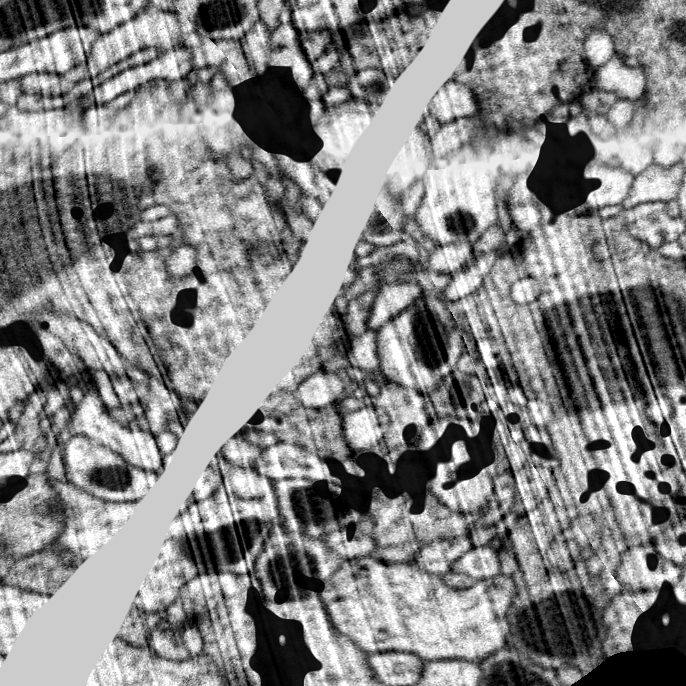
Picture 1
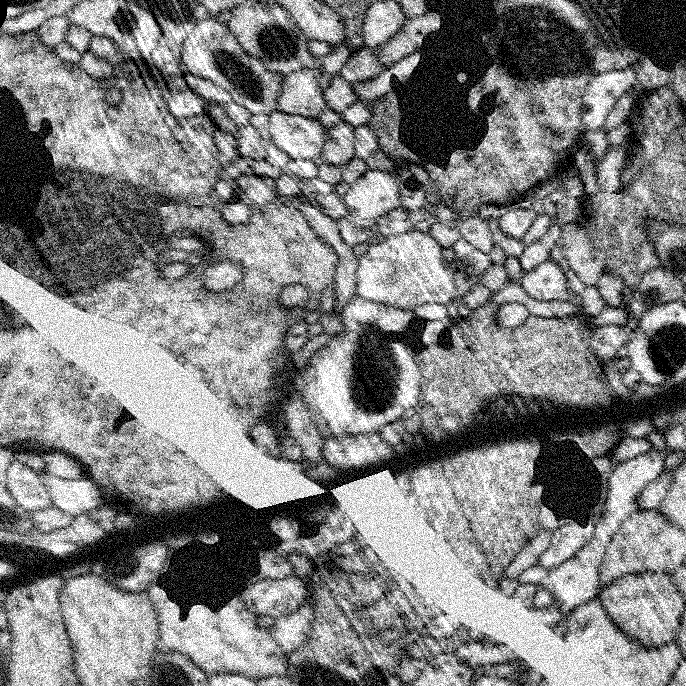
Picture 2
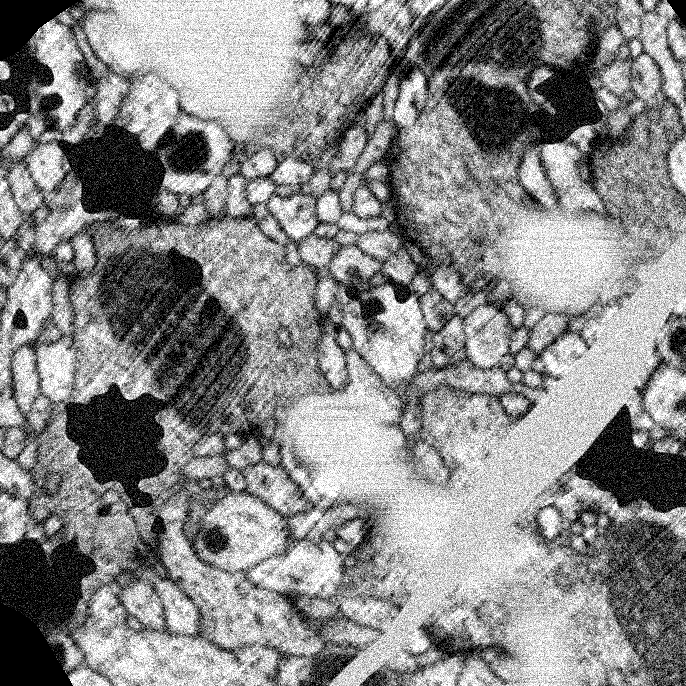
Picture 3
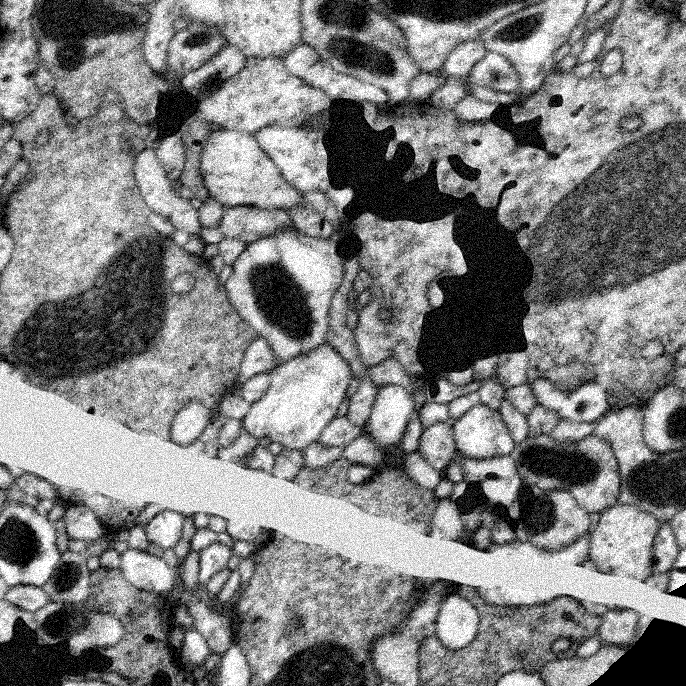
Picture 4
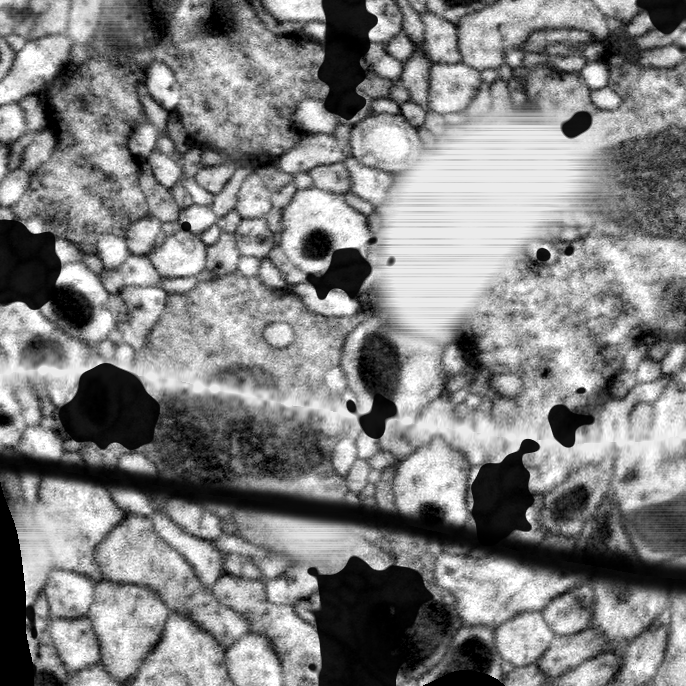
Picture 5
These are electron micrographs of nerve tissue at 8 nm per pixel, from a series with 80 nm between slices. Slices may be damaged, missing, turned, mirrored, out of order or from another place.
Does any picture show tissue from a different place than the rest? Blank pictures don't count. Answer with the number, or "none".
none

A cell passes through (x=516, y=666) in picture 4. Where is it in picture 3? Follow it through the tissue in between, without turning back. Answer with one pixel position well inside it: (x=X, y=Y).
(x=631, y=179)

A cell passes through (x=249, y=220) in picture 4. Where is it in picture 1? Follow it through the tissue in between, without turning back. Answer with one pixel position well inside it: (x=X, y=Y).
(x=460, y=395)

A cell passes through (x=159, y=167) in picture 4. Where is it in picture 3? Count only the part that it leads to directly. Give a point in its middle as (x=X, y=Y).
(x=209, y=468)

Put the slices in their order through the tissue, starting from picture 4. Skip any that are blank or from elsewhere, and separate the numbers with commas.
4, 2, 3, 5, 1

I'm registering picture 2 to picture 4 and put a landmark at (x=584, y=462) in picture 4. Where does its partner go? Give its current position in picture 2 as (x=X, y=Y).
(x=213, y=59)

